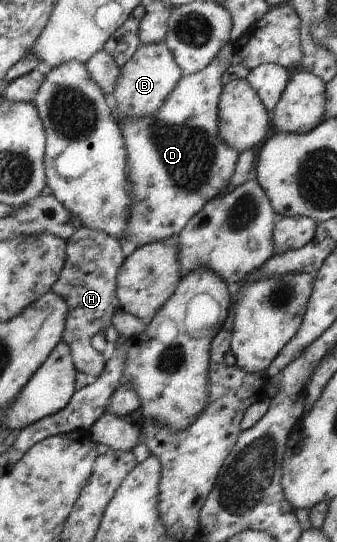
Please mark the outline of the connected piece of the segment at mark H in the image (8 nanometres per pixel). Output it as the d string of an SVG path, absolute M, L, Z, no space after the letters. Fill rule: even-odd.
M81 227L66 242L65 264L57 282L52 286L51 292L64 298L69 306L61 340L71 349L75 368L78 372L87 374L90 380L99 378L105 370L105 358L91 346L91 338L111 326L113 312L122 308L117 298L116 284L117 270L124 260L125 256L117 239L101 230Z

